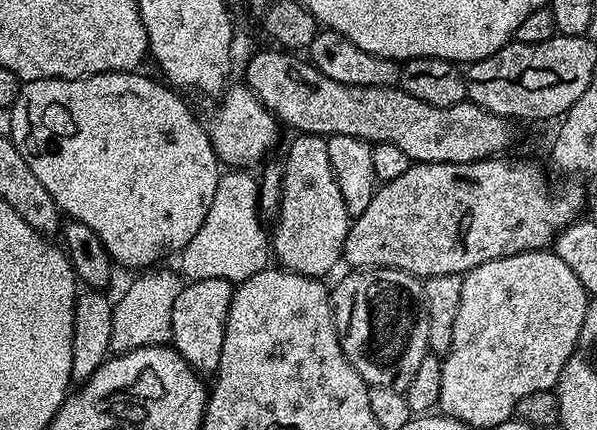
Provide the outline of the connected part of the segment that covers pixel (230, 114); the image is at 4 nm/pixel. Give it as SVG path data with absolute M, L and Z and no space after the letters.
M246 84L239 85L229 85L223 91L220 107L213 112L212 123L209 121L206 126L216 157L228 168L248 168L251 162L266 157L268 150L275 148L282 131L281 123L265 108L262 100L258 100L255 92Z

